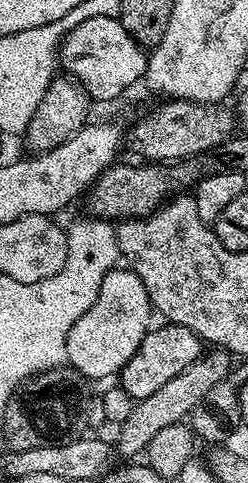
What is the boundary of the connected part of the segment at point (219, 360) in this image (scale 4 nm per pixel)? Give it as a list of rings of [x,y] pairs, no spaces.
[[[224,350],[209,351],[206,351],[200,360],[191,362],[191,366],[187,366],[183,370],[183,374],[175,374],[175,378],[171,378],[171,382],[159,386],[159,390],[155,390],[155,394],[147,394],[147,398],[134,403],[127,420],[119,425],[118,432],[121,433],[117,436],[117,448],[115,444],[116,455],[118,452],[121,456],[133,456],[129,458],[140,457],[151,442],[151,438],[155,438],[155,434],[159,434],[159,430],[172,424],[182,423],[193,413],[195,406],[199,406],[199,402],[203,402],[205,395],[215,387],[215,382],[219,382],[230,372],[230,353]]]

